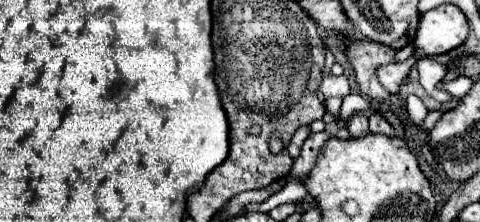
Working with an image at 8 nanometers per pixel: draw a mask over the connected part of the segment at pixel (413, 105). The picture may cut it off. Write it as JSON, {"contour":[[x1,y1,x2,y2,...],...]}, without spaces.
{"contour":[[409,96,409,98,407,98,407,112,409,112,409,118,411,118,417,126,421,126,423,120,425,120,425,116,427,116,427,108,425,108,423,100,417,98,417,96]]}

